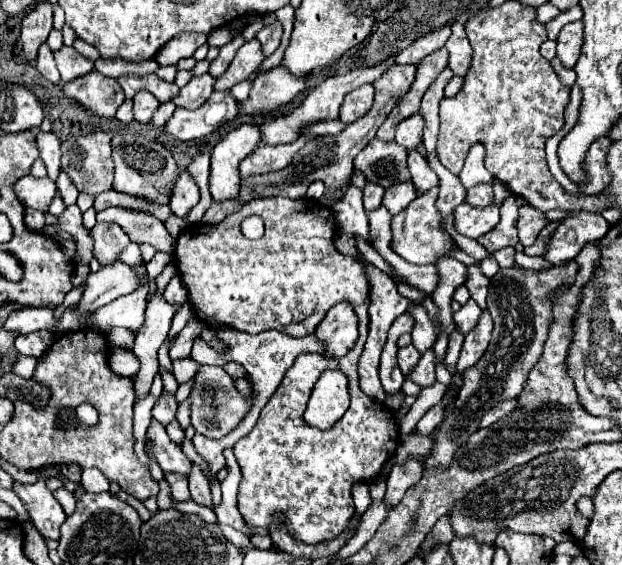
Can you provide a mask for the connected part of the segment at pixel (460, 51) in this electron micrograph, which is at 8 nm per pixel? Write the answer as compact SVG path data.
M455 21L451 25L453 33L447 41L447 51L449 51L449 69L459 75L459 77L465 77L467 71L469 71L469 65L471 65L471 59L473 59L473 51L471 51L471 45L469 45L469 39L465 35L465 25L461 21Z

